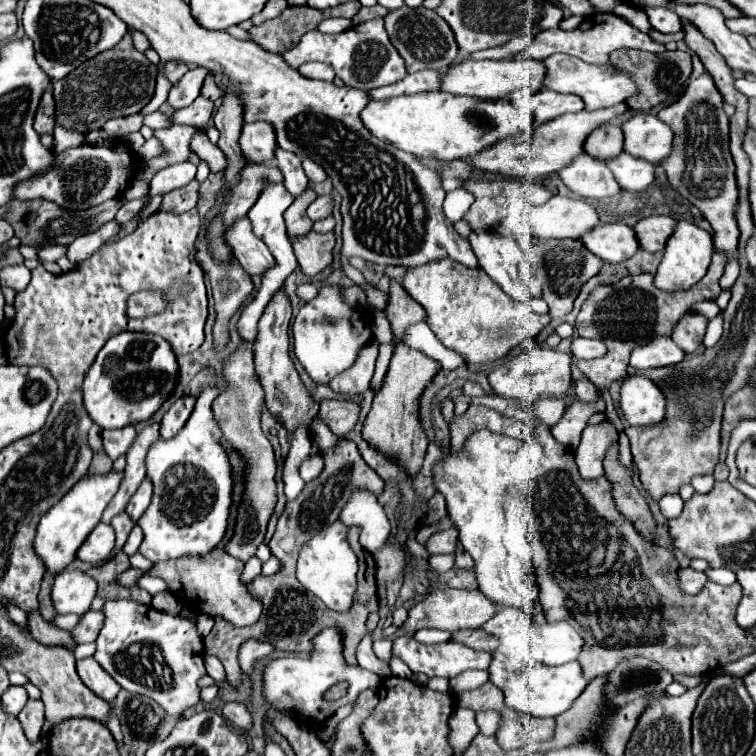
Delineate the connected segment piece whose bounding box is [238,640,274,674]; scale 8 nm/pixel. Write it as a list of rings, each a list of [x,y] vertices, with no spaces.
[[[246,640],[240,650],[238,650],[238,662],[240,662],[240,668],[242,672],[250,674],[250,668],[252,668],[252,662],[270,654],[274,648],[270,644],[264,644],[260,640]]]

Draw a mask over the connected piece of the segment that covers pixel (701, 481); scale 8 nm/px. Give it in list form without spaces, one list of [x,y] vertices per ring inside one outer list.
[[[694,476],[694,478],[690,480],[690,486],[692,486],[696,492],[706,494],[706,492],[712,490],[712,486],[714,486],[714,478],[712,478],[712,476]]]

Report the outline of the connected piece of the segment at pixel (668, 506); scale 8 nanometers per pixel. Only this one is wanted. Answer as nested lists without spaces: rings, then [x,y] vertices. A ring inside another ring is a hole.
[[[668,494],[668,496],[664,496],[658,504],[660,504],[660,512],[662,512],[664,518],[668,518],[668,520],[678,518],[680,512],[682,512],[682,506],[684,506],[684,502],[682,502],[682,498],[680,498],[678,494]]]

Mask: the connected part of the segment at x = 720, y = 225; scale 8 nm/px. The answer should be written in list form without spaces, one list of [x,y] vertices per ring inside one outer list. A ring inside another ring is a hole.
[[[702,74],[698,80],[692,80],[680,100],[664,106],[658,112],[658,118],[674,132],[672,152],[660,164],[668,176],[668,182],[710,222],[716,250],[722,250],[728,258],[732,258],[732,250],[736,250],[740,238],[736,224],[738,184],[734,176],[734,160],[728,150],[728,116],[722,110],[722,96],[716,92],[712,78]]]

